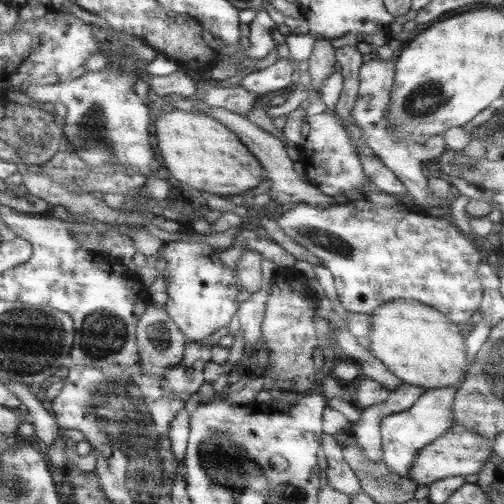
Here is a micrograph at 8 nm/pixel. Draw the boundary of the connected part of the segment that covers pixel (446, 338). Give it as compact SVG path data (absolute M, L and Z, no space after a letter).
M395 299L381 303L368 316L368 351L381 364L387 366L387 370L398 380L401 380L401 383L409 384L410 386L419 386L424 390L450 388L451 386L458 388L460 386L469 364L465 360L467 354L463 352L463 338L459 334L458 326L447 322L447 318L441 312L437 312L437 310L433 310L433 308L414 300Z

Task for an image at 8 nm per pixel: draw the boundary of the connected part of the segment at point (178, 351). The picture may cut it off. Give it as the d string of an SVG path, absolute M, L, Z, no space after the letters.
M152 302L145 306L143 314L137 318L135 324L135 342L138 354L138 363L143 373L156 375L163 378L167 369L177 365L183 354L185 338L179 329L167 316L163 305L155 306Z

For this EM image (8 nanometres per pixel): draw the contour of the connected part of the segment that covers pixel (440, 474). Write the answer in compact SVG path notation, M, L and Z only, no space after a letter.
M451 426L444 434L437 436L436 440L423 446L413 459L409 467L408 480L416 485L428 486L436 480L451 476L477 474L485 465L487 457L492 454L491 443L483 441L477 434L467 431L461 426Z

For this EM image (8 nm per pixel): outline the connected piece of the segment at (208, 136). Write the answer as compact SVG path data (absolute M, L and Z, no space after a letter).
M168 107L153 122L157 154L175 184L218 196L242 194L265 178L259 162L223 124L208 116Z

